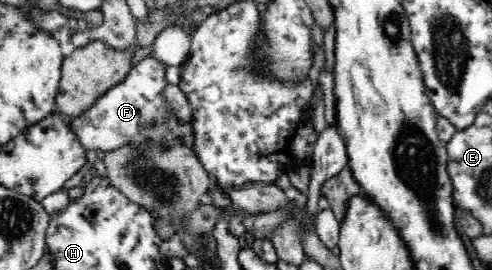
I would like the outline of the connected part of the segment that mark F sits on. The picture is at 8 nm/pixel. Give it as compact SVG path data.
M148 54L131 68L123 82L112 87L85 114L72 118L69 126L81 141L85 152L102 150L106 153L130 142L140 149L140 146L149 139L161 147L183 141L187 147L194 150L192 121L178 122L168 111L163 93L168 86L167 79L165 79L166 67L166 64L155 60Z

